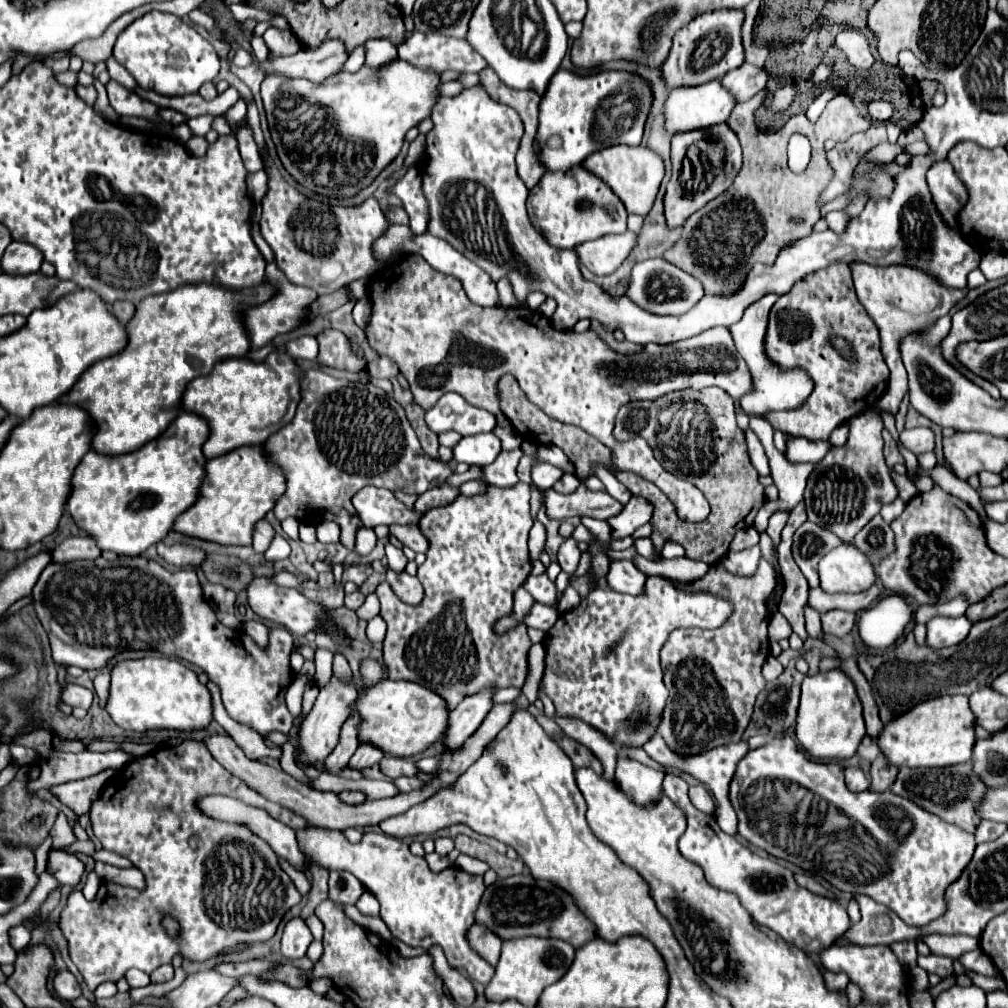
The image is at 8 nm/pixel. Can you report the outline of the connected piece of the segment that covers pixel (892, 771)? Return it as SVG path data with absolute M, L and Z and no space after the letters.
M878 755L870 769L870 791L888 791L896 781L896 775L898 775L898 769L890 767L884 761L884 755Z

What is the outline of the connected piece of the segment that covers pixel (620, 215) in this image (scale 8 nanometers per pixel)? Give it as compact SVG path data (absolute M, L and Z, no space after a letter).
M580 165L568 173L544 173L539 183L528 193L526 211L532 227L556 249L572 249L584 241L600 239L608 233L626 231L626 209L612 189Z

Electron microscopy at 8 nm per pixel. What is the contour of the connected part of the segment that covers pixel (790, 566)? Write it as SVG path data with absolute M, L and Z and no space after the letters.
M800 503L792 509L790 519L786 527L782 529L782 541L778 545L778 561L780 561L780 571L784 579L784 593L782 593L778 611L790 621L794 633L798 633L802 639L808 637L804 629L804 613L802 613L802 607L808 601L808 583L802 571L798 569L798 565L794 563L790 547L792 547L792 535L804 521L806 521L806 509L804 509L804 503Z

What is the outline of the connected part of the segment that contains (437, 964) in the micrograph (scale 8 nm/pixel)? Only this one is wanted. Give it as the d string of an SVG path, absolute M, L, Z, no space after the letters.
M432 945L428 949L428 955L432 957L432 965L434 965L436 975L444 981L444 985L448 987L450 995L454 997L454 1001L458 1005L472 1005L472 1001L474 1001L474 987L472 987L470 979L464 977L458 969L454 969L448 963L448 959L446 959L444 951L440 949L440 945Z

